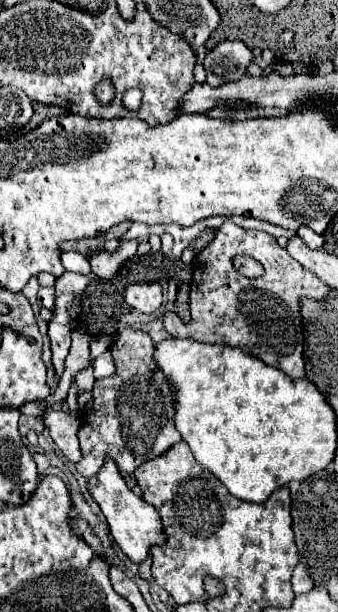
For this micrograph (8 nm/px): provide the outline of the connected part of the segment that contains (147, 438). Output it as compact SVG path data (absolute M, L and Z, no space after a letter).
M138 329L118 331L118 339L112 345L116 373L108 379L96 379L94 413L82 417L84 423L78 433L82 459L76 463L76 471L86 479L98 473L104 459L110 457L116 461L126 485L134 487L134 469L138 465L156 459L158 453L166 453L174 443L182 441L174 425L174 387L158 369L154 349L148 333Z

